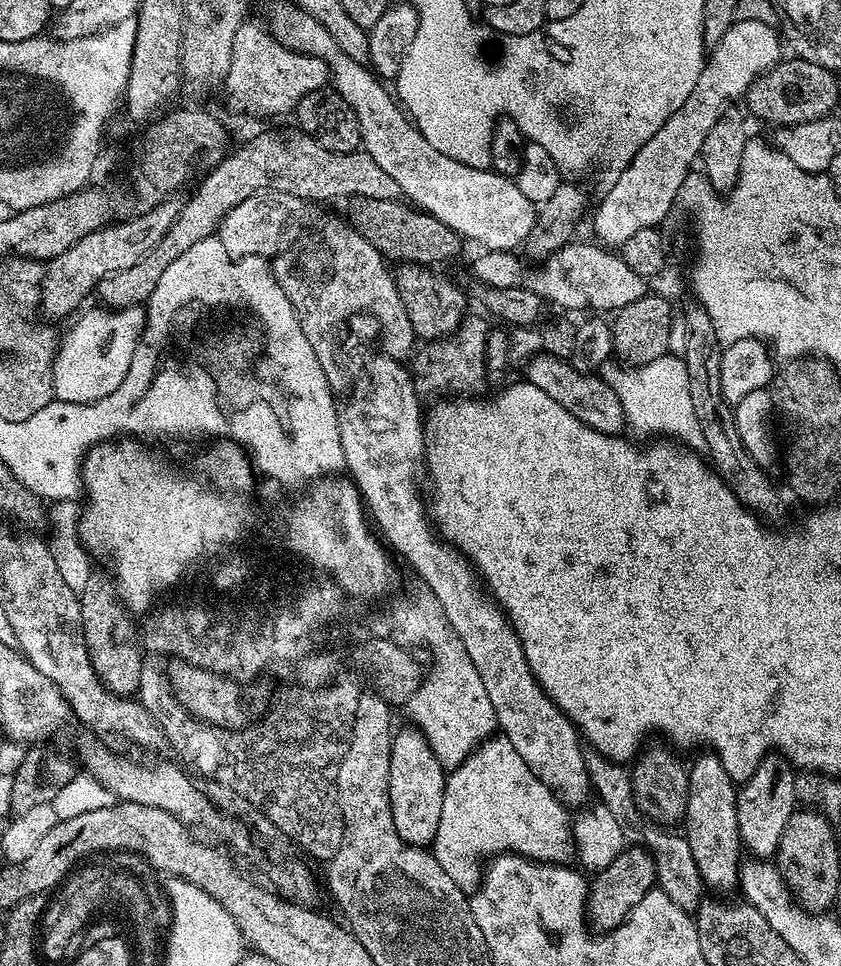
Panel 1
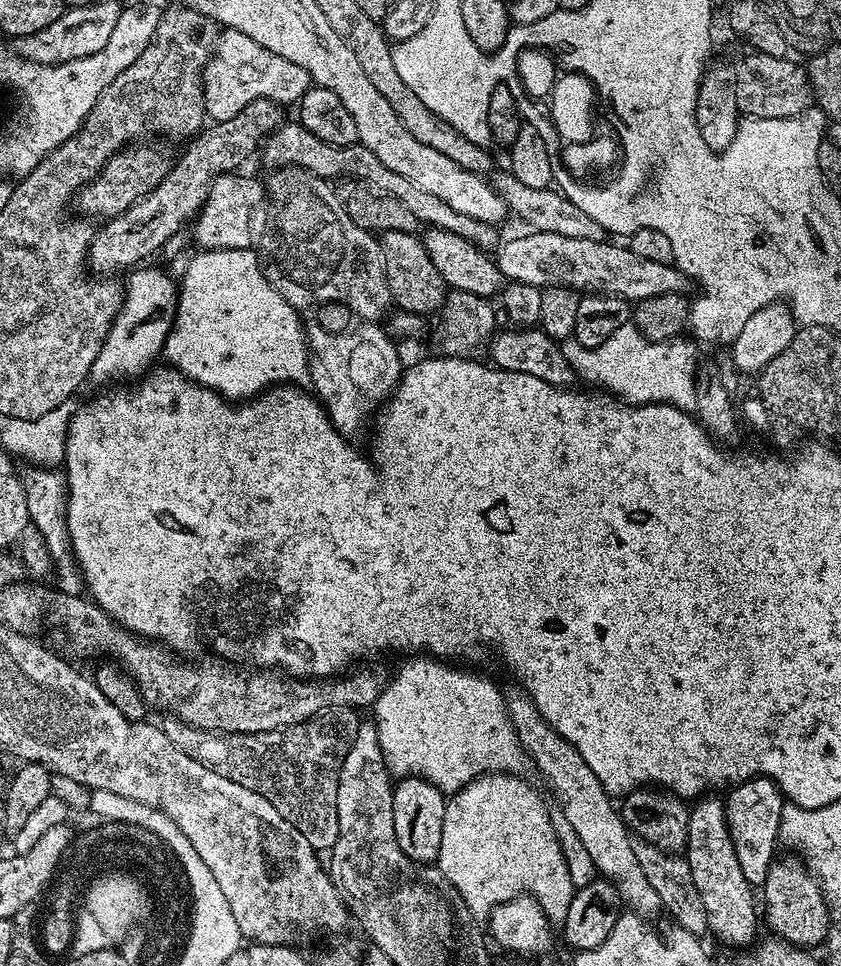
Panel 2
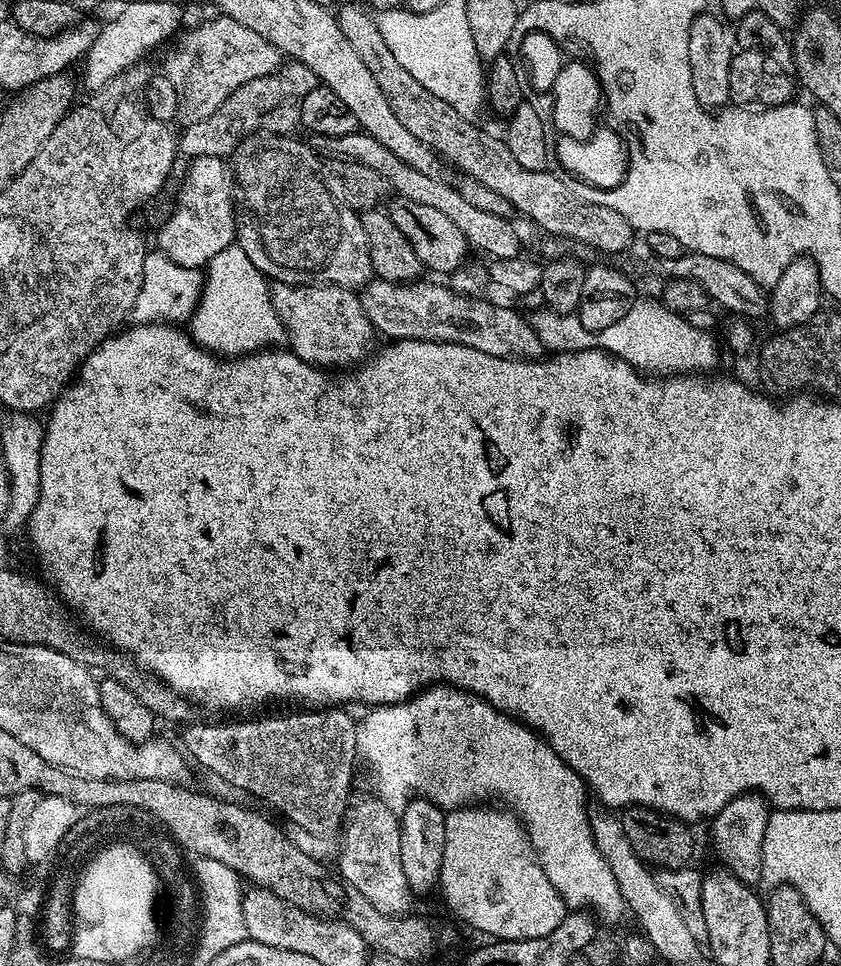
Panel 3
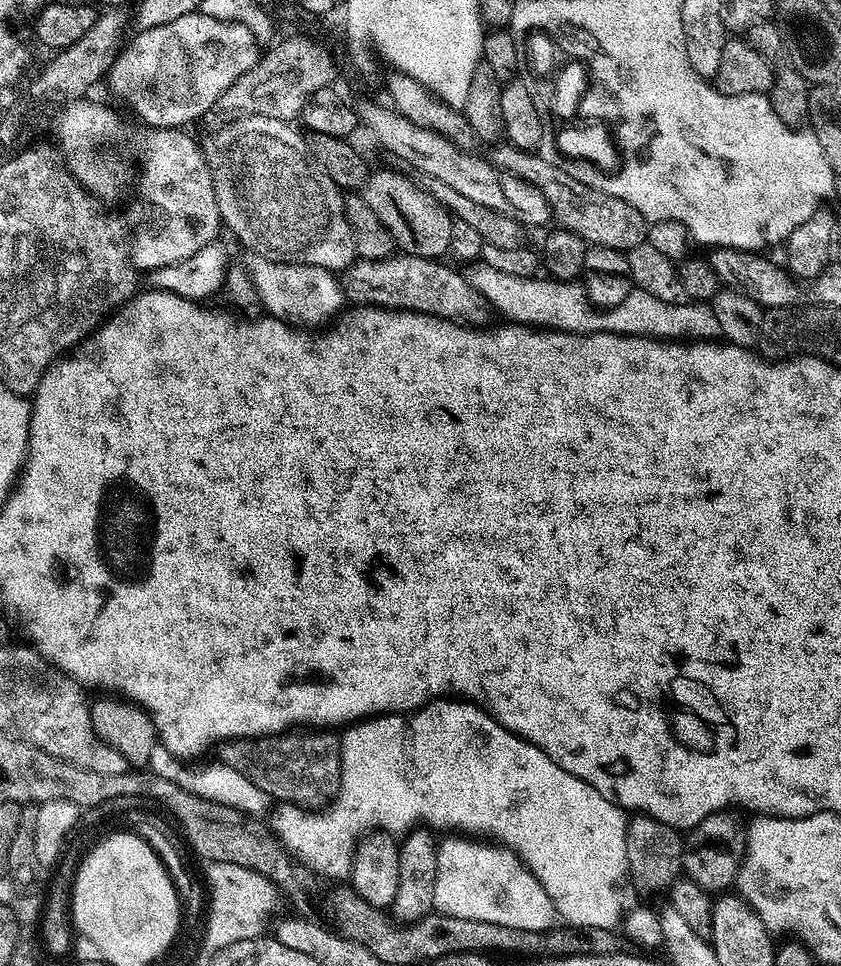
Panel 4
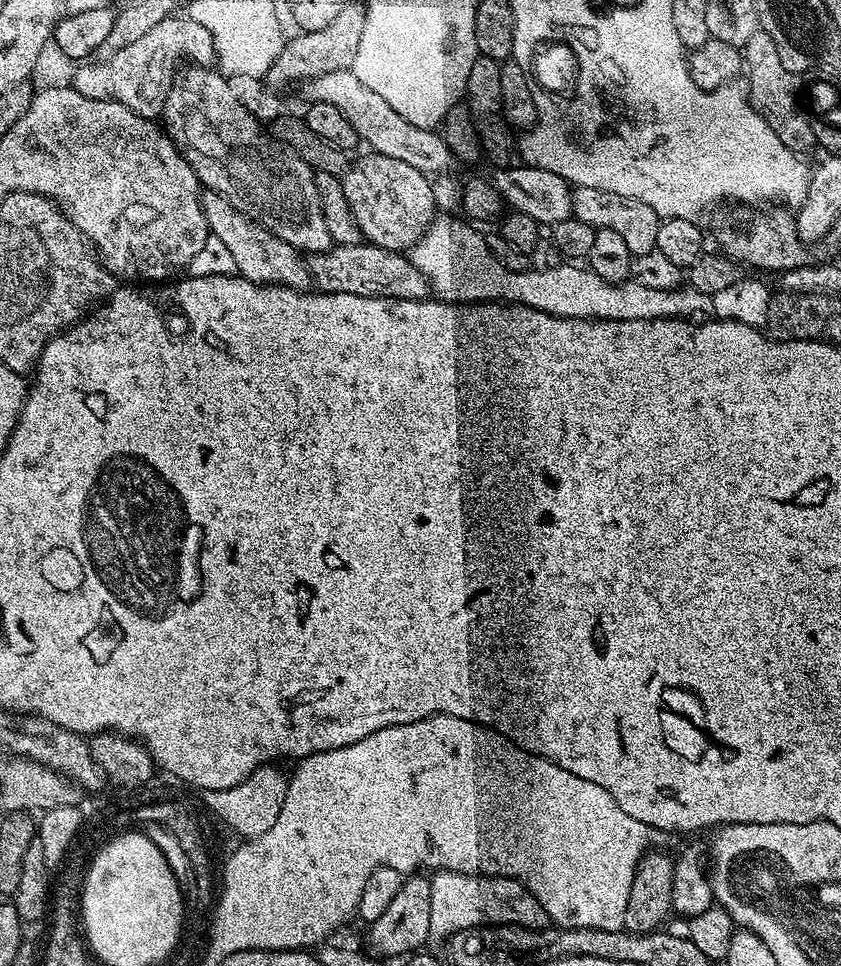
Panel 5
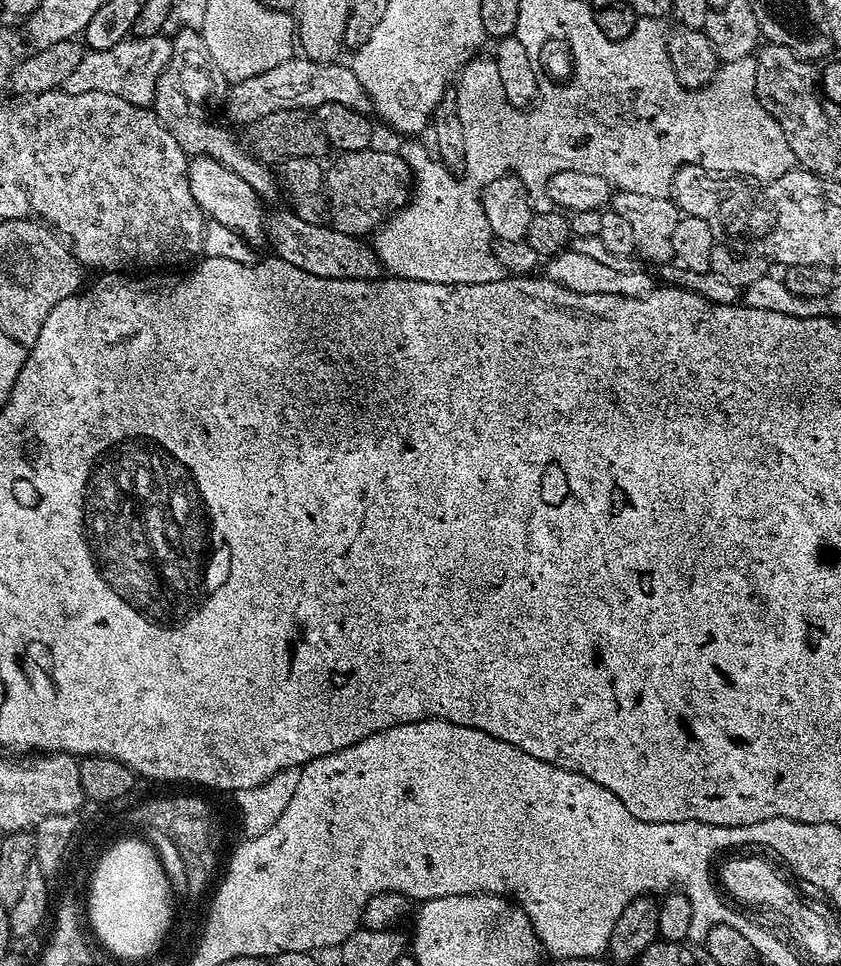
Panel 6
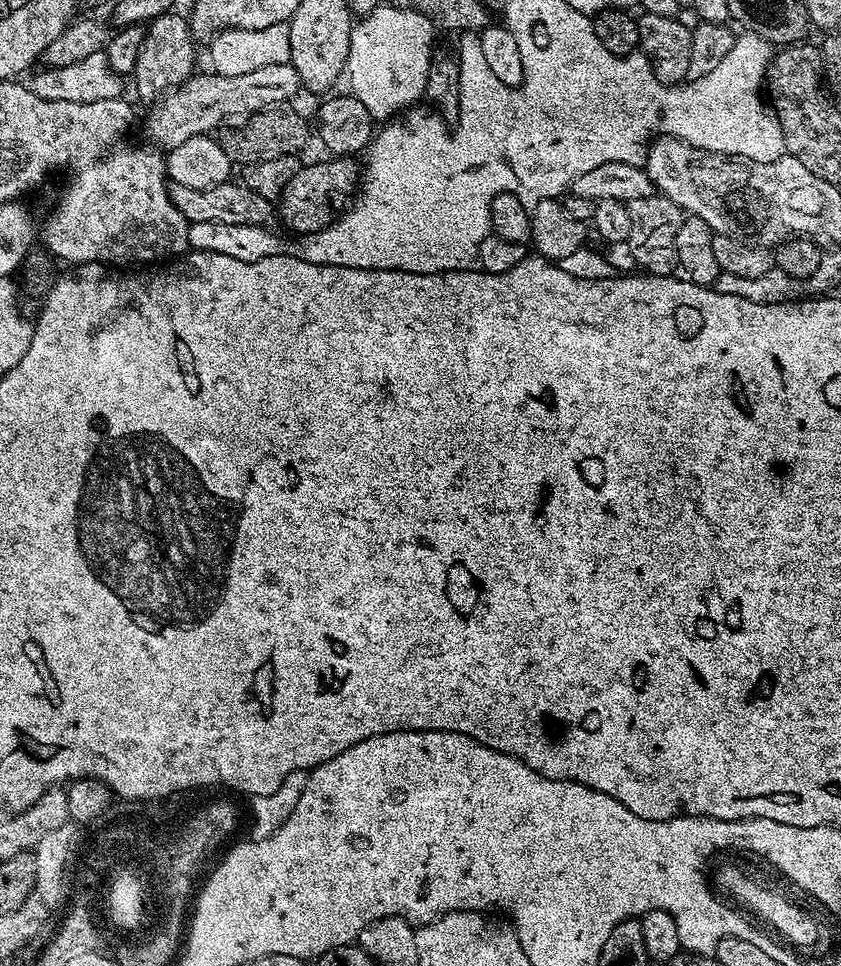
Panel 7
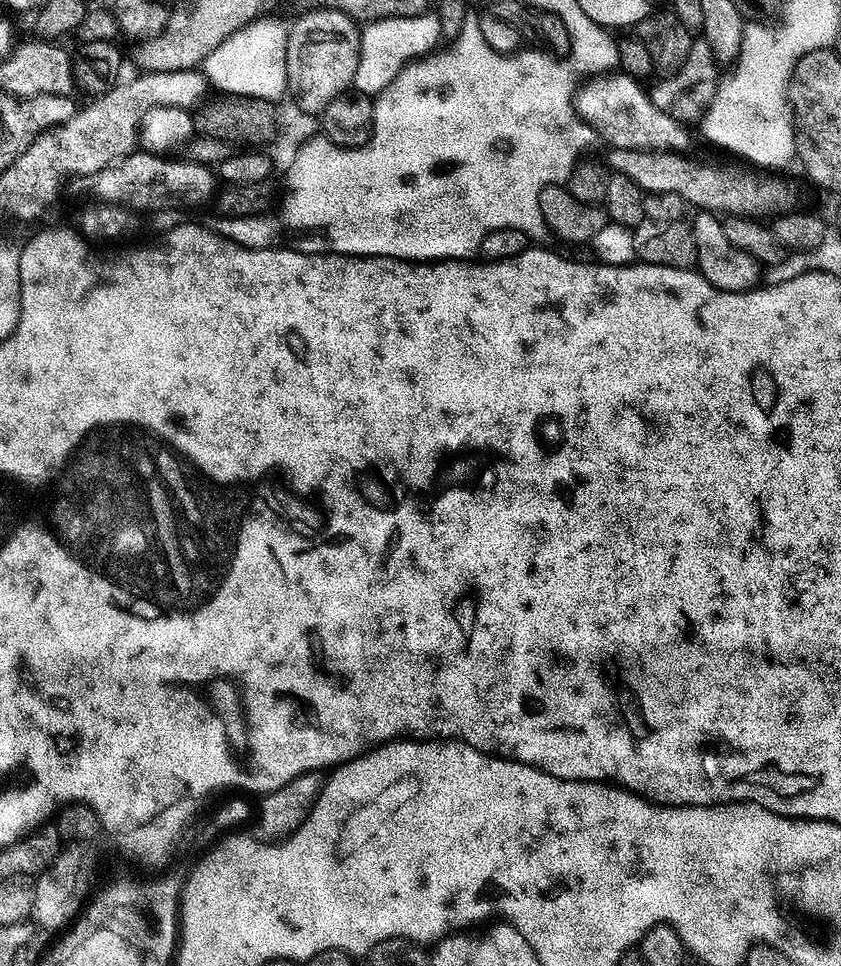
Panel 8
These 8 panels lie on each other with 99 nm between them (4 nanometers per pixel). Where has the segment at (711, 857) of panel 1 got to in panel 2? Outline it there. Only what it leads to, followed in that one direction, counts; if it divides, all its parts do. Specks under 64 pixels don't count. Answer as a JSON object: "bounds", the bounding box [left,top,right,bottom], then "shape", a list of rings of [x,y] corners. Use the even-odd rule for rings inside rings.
{"bounds":[684,796,760,946],"shape":[[[711,796],[701,797],[690,809],[688,815],[688,828],[687,828],[687,846],[684,851],[684,860],[687,866],[691,870],[691,880],[694,882],[695,889],[698,890],[699,898],[702,899],[702,904],[705,907],[706,918],[709,933],[715,935],[722,943],[728,946],[746,946],[749,943],[749,946],[755,941],[755,934],[758,928],[758,918],[760,922],[760,916],[756,914],[756,906],[754,904],[754,888],[753,885],[746,882],[745,874],[742,872],[742,868],[738,863],[737,855],[734,851],[734,846],[732,841],[730,841],[730,834],[728,827],[726,826],[725,820],[725,810],[723,801],[718,798],[710,798]]]}

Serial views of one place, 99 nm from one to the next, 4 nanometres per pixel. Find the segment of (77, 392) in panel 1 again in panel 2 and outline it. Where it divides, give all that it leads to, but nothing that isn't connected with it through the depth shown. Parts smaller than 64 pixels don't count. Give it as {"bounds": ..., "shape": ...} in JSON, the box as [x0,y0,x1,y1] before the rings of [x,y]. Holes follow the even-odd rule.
{"bounds":[90,268,178,382],"shape":[[[156,268],[135,269],[128,275],[124,286],[124,304],[112,323],[107,342],[99,351],[98,358],[91,367],[90,378],[94,382],[108,382],[120,376],[136,374],[146,364],[163,351],[164,343],[174,326],[178,306],[177,283],[164,272]]]}

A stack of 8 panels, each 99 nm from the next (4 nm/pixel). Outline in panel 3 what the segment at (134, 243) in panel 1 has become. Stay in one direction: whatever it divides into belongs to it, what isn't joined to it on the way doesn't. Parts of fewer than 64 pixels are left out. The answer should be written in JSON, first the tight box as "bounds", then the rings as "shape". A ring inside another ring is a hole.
{"bounds":[178,62,318,158],"shape":[[[288,62],[279,70],[272,73],[266,78],[254,78],[254,82],[246,82],[246,86],[242,86],[238,90],[234,90],[234,94],[230,94],[230,98],[222,106],[204,119],[193,120],[187,125],[188,128],[184,133],[178,136],[178,152],[181,157],[221,157],[226,158],[235,153],[237,149],[236,142],[240,136],[246,136],[252,132],[264,132],[260,134],[267,135],[287,135],[291,133],[292,128],[299,125],[300,111],[302,110],[302,98],[306,98],[306,94],[310,94],[310,90],[314,90],[318,86],[318,81],[314,70],[310,70],[305,64],[299,62]]]}

